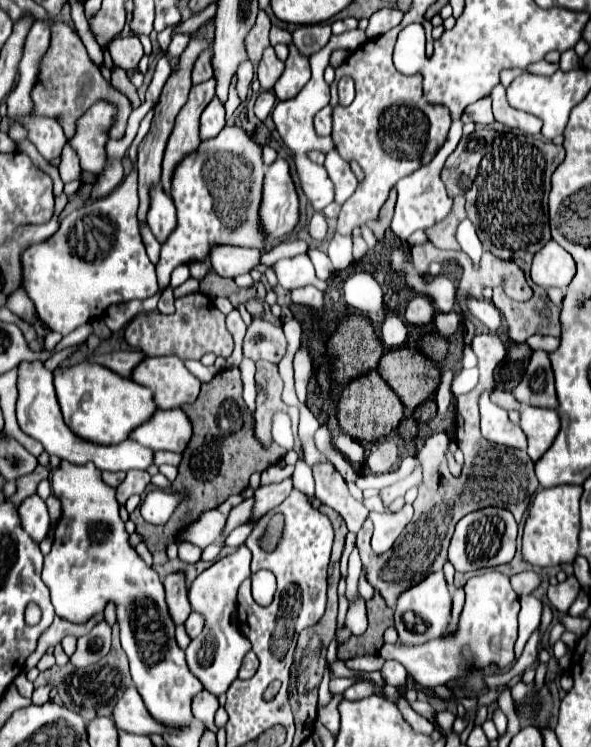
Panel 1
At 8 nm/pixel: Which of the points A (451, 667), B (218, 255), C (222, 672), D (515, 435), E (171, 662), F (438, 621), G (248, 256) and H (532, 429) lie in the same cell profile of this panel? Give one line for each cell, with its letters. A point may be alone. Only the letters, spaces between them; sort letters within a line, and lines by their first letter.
A
B G
C
D
E
F
H

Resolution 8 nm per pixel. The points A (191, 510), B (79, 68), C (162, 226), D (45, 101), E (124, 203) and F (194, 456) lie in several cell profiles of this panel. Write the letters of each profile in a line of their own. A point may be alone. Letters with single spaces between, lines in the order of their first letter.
A F
B D
C
E

